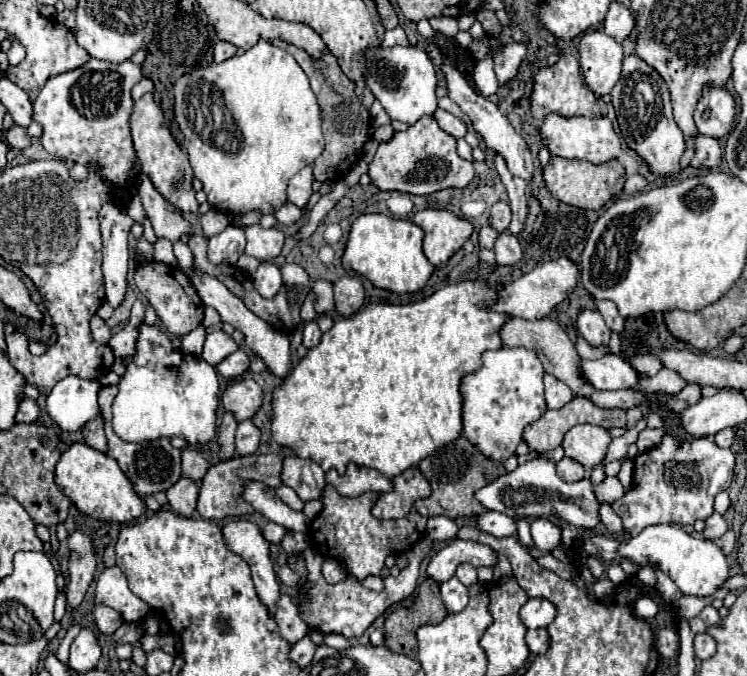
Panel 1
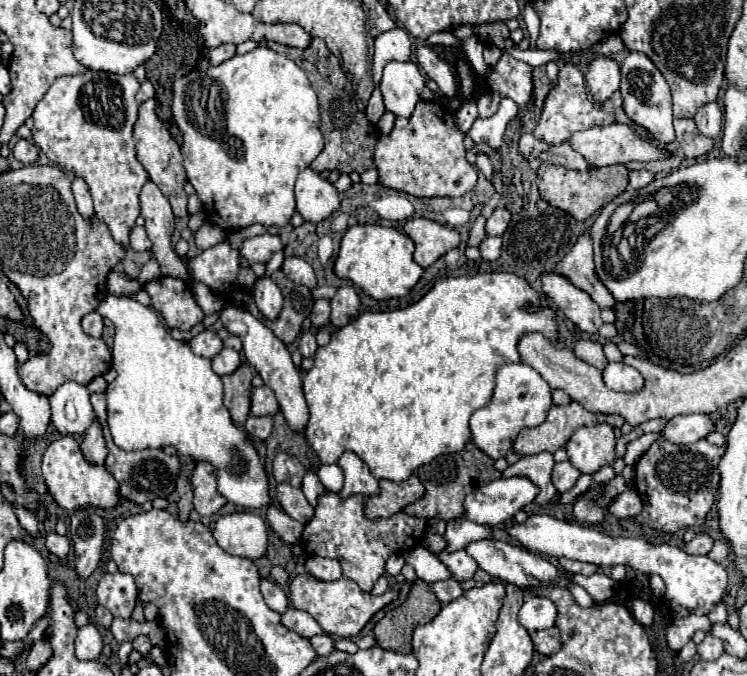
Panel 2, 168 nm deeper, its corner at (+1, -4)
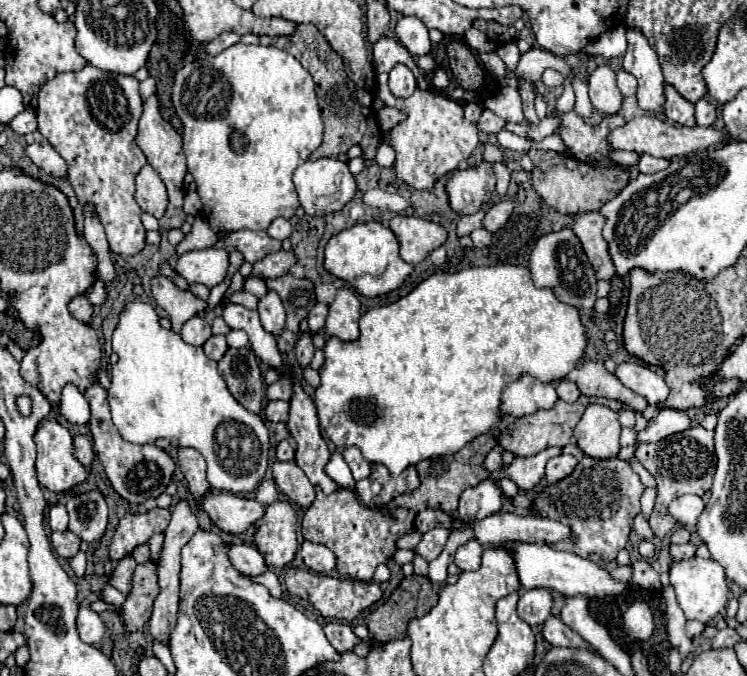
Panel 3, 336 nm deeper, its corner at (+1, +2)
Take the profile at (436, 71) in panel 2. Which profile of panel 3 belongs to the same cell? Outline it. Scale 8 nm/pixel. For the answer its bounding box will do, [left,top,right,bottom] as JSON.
[394,16,430,56]

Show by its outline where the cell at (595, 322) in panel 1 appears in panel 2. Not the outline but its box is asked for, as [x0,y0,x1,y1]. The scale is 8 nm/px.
[542,272,604,334]

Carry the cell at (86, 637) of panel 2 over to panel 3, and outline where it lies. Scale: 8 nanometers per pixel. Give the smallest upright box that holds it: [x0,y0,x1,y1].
[78,606,104,644]

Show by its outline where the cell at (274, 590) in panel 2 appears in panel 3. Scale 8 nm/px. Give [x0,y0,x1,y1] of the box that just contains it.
[226,544,266,576]

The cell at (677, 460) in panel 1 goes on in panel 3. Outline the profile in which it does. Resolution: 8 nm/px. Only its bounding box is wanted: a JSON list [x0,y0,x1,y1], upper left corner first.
[634,426,716,538]

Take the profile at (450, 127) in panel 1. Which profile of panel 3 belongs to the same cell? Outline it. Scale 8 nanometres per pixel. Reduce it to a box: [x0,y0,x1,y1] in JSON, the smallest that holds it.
[493,163,511,199]

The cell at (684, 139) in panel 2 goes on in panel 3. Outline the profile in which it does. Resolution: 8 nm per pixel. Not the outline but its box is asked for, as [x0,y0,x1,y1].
[664,82,694,126]

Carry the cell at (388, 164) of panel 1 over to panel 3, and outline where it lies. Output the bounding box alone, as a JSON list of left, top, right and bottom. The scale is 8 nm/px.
[376,72,478,190]

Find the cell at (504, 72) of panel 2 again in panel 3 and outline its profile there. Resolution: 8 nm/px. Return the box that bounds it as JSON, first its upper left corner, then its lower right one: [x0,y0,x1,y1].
[520,80,538,124]

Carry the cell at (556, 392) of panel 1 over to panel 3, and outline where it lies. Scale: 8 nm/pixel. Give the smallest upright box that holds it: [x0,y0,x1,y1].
[556,378,580,402]

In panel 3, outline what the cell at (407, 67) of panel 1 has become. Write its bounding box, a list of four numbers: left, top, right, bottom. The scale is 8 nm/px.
[388,64,416,98]

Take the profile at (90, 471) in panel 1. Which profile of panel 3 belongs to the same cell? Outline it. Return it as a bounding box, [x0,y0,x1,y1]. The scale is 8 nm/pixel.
[34,420,88,492]

